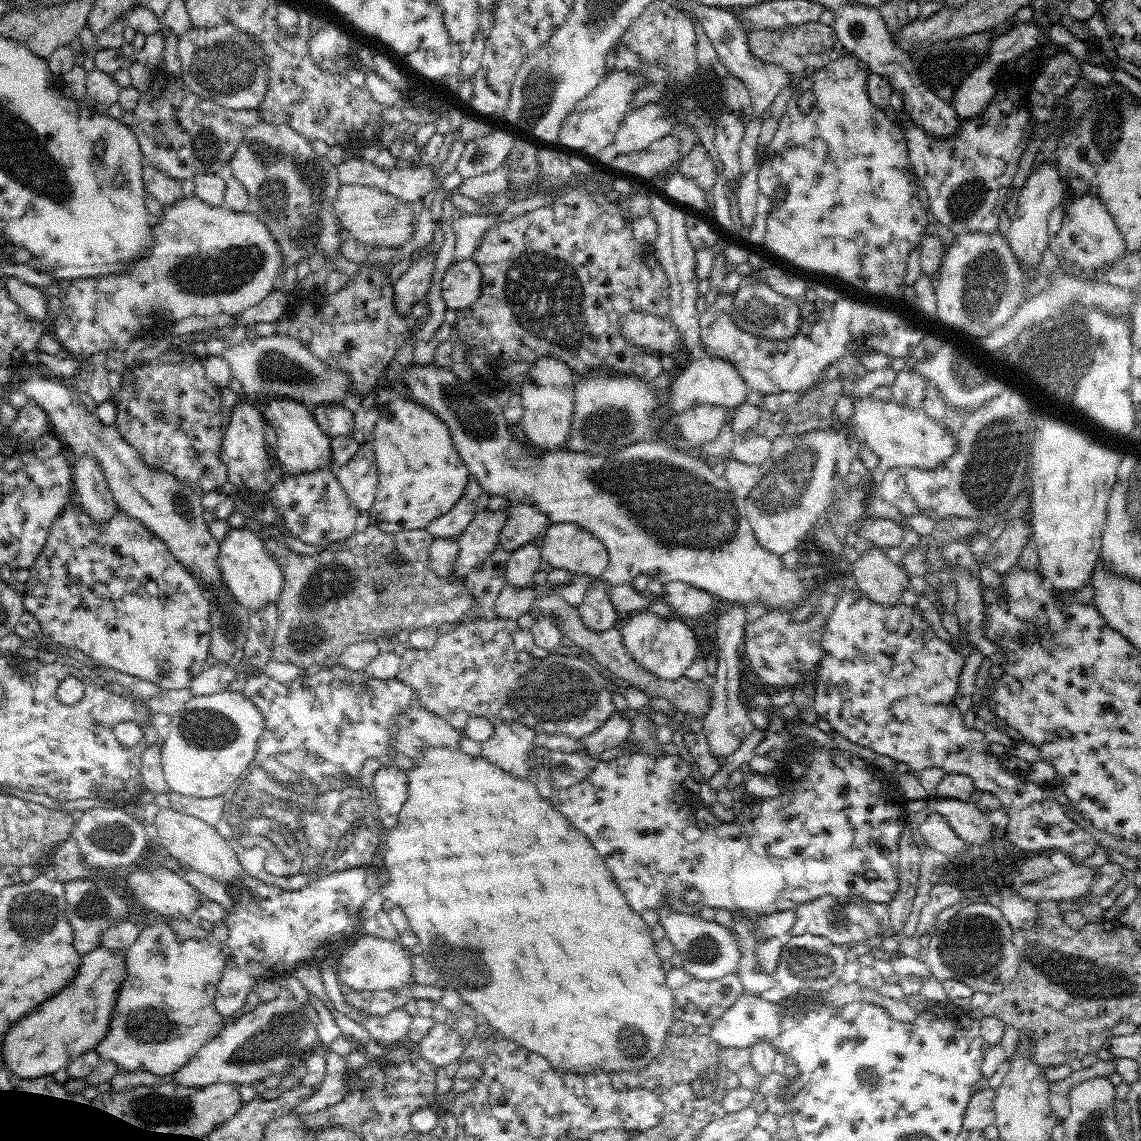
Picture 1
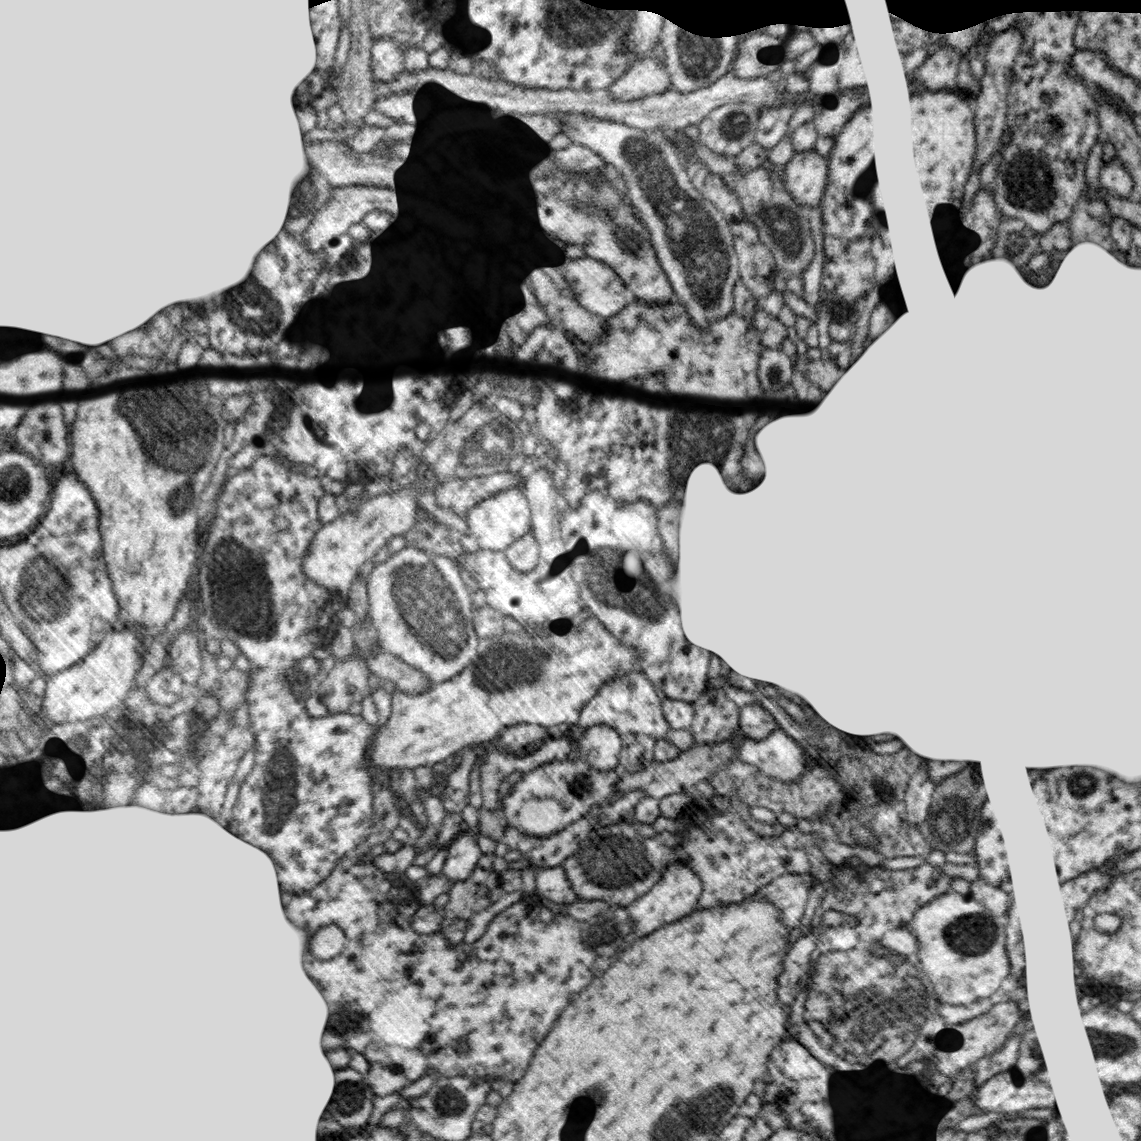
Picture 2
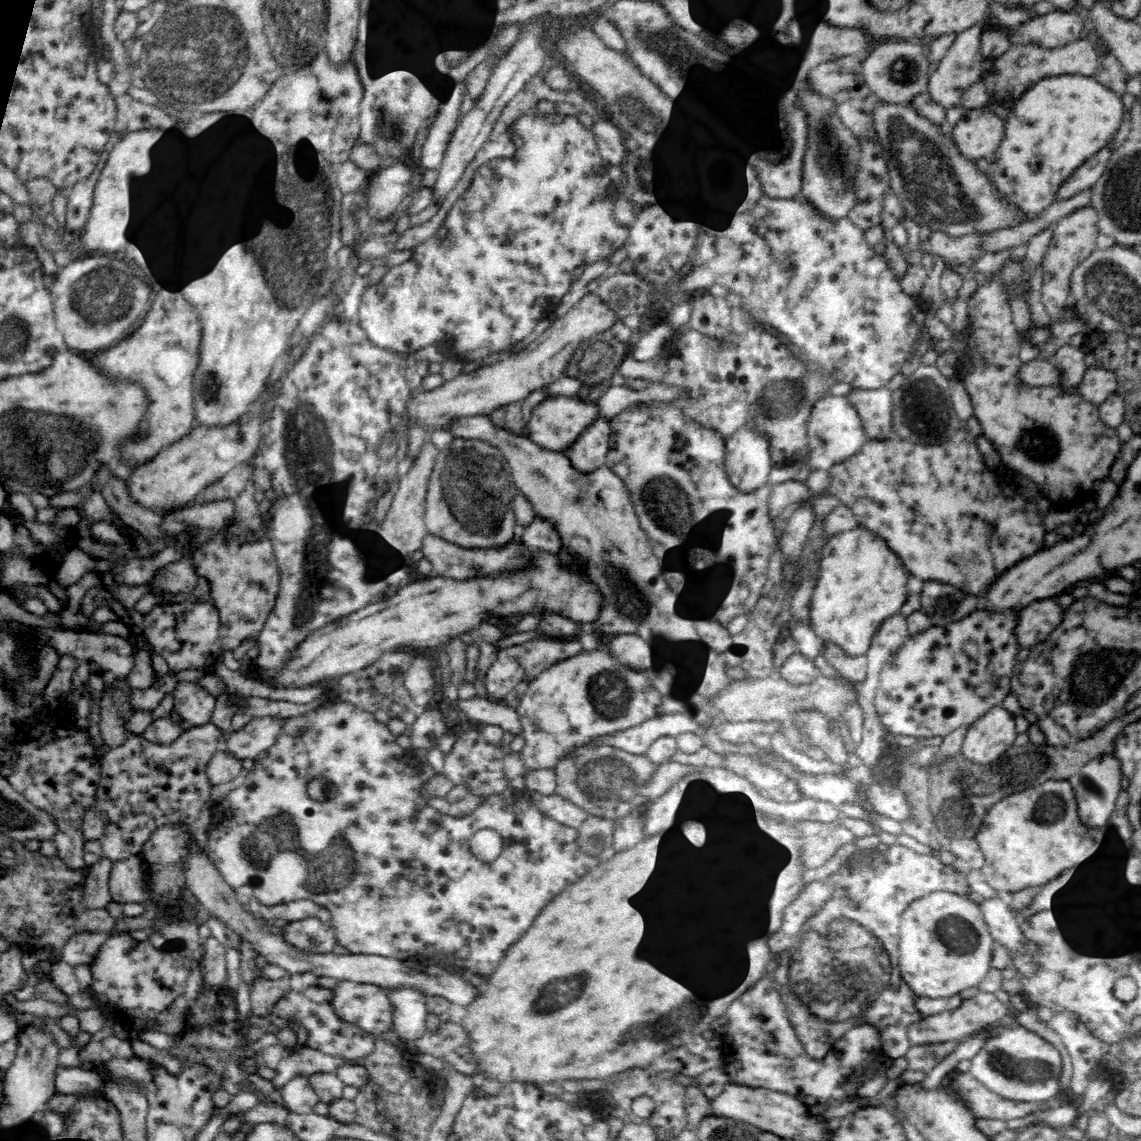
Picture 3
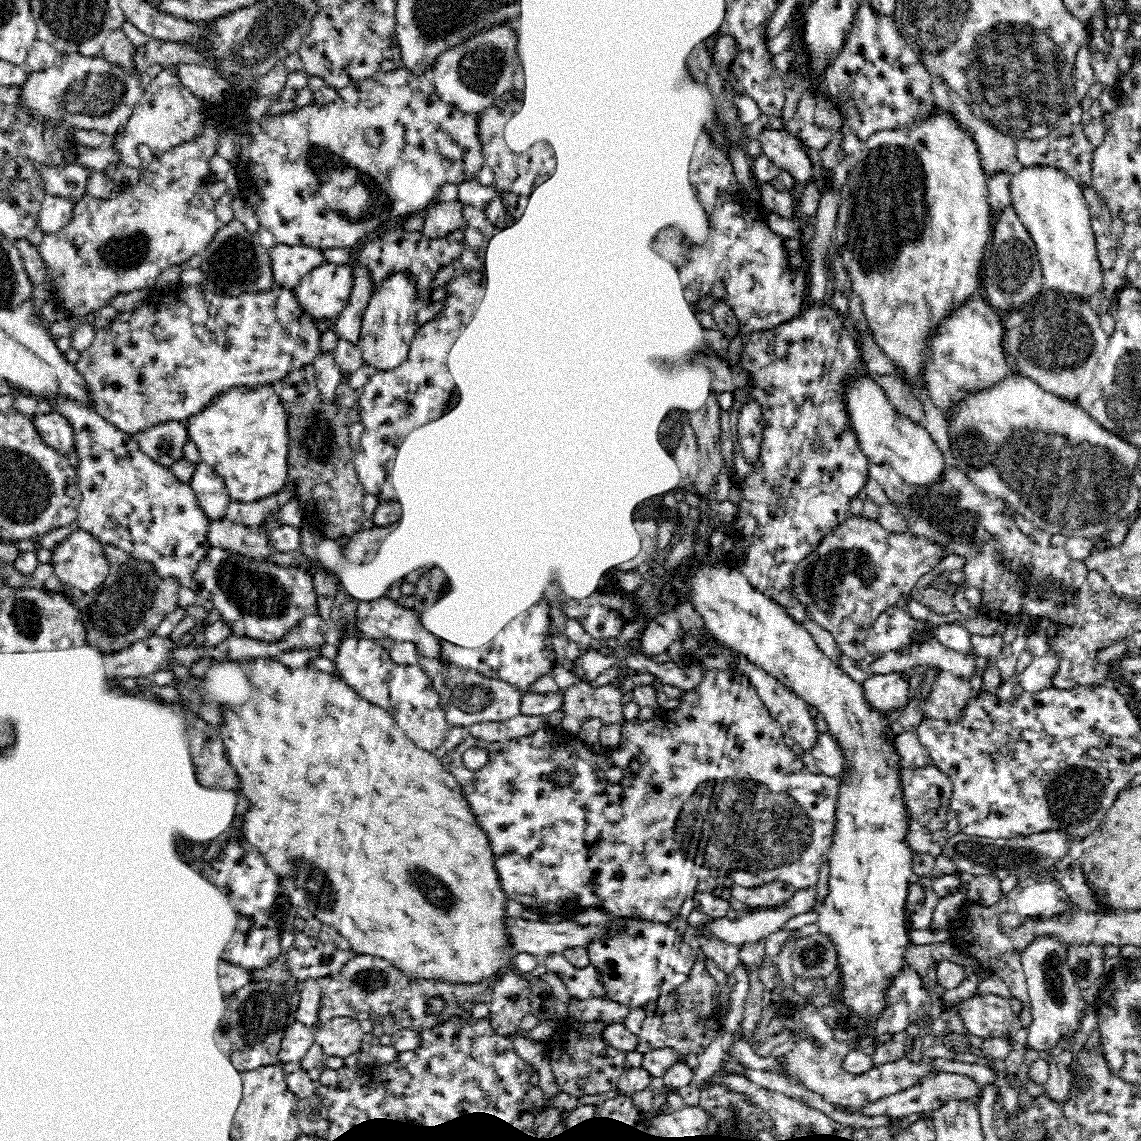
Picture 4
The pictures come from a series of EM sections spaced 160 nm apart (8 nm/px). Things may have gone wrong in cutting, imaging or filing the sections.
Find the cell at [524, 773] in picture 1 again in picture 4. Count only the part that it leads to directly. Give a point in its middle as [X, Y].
[362, 665]

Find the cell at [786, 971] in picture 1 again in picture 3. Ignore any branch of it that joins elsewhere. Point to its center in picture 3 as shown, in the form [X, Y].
[309, 936]

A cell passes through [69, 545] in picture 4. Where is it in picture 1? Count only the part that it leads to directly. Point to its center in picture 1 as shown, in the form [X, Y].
[253, 579]

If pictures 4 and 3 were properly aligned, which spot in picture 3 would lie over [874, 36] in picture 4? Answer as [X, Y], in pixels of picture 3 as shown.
[347, 48]

